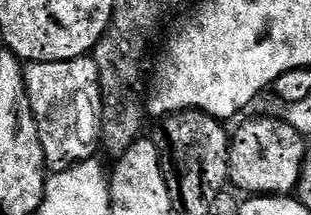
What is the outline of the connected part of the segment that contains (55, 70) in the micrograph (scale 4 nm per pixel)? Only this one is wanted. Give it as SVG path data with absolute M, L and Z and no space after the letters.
M94 56L78 57L72 61L33 61L26 66L27 93L31 96L31 110L37 119L41 147L51 173L60 173L96 156L95 145L100 144L103 132L103 92L99 86L99 71Z

